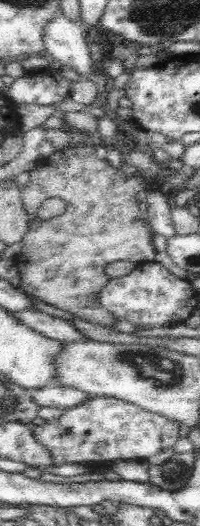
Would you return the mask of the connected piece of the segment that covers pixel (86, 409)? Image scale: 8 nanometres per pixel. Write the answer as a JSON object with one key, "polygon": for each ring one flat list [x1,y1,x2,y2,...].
{"polygon":[[93,397,67,409,54,421,36,426,34,437,51,451,55,465,86,461,145,461,179,439,174,421,113,397]]}

